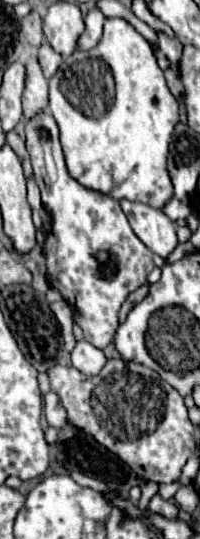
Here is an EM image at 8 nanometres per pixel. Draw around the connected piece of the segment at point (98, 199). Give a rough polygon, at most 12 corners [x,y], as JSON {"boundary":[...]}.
{"boundary":[[49,111],[25,121],[53,217],[47,281],[105,349],[153,253],[69,175]]}

